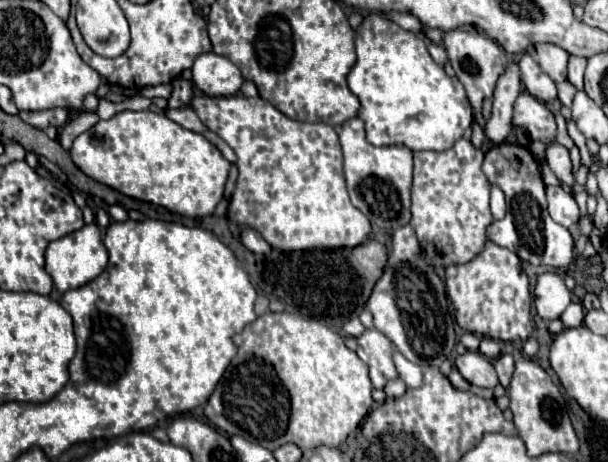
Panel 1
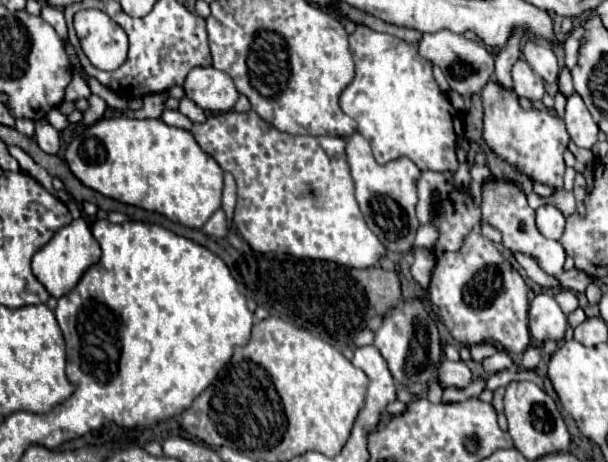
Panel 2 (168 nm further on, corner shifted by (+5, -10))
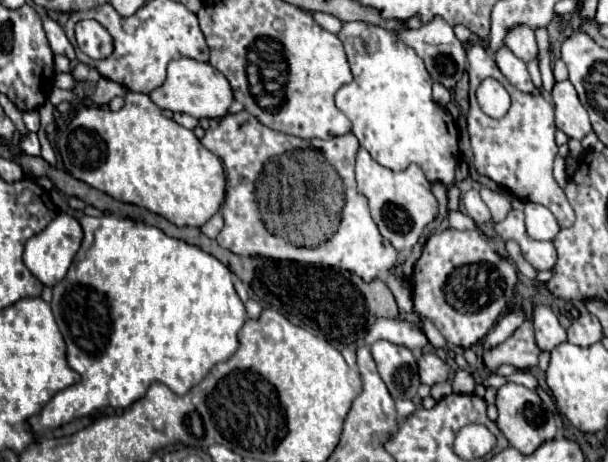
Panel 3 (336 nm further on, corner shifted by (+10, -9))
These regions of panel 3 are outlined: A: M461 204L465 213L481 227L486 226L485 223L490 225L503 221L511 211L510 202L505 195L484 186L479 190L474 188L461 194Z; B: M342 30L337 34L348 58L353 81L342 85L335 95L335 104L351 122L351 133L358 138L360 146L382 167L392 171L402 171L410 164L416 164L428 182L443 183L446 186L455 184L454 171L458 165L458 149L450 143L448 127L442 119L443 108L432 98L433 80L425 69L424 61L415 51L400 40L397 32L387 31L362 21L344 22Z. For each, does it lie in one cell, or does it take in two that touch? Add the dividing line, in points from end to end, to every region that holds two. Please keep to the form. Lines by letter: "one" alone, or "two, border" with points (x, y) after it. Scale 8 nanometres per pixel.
A: two, border (479, 190), (479, 195), (490, 211), (491, 222)
B: one

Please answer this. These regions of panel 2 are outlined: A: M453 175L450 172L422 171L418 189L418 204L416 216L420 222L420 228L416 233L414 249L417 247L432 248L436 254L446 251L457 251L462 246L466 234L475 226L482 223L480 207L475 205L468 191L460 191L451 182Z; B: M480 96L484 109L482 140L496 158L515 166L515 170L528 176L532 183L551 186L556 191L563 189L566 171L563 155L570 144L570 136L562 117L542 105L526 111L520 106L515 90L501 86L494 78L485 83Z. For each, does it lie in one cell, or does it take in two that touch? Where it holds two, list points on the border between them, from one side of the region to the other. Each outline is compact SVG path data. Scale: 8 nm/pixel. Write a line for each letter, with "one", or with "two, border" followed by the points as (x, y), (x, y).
A: two, border (420, 225), (431, 222), (439, 230), (439, 235), (432, 249)
B: one

